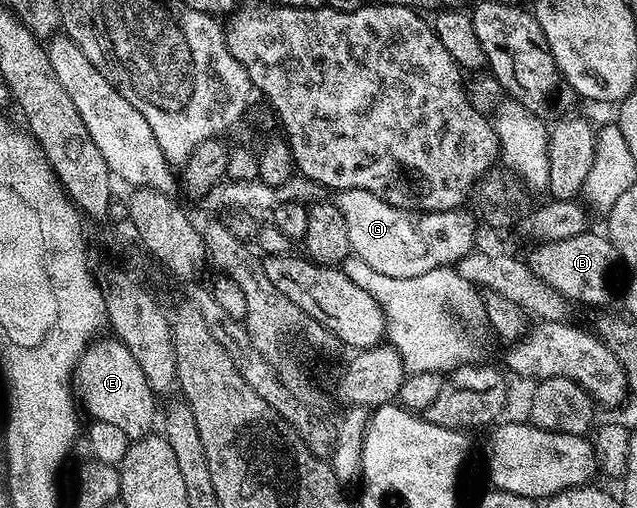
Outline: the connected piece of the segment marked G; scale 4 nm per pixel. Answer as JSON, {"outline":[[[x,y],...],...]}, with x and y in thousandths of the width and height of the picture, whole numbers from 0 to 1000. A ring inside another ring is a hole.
{"outline":[[[537,372],[527,380],[523,400],[535,413],[542,429],[543,461],[548,463],[549,494],[573,512],[590,535],[614,547],[659,545],[686,526],[716,522],[725,504],[741,494],[746,472],[747,427],[733,419],[732,407],[683,417],[644,415],[639,409],[620,407],[614,400],[592,390],[582,376]]]}

